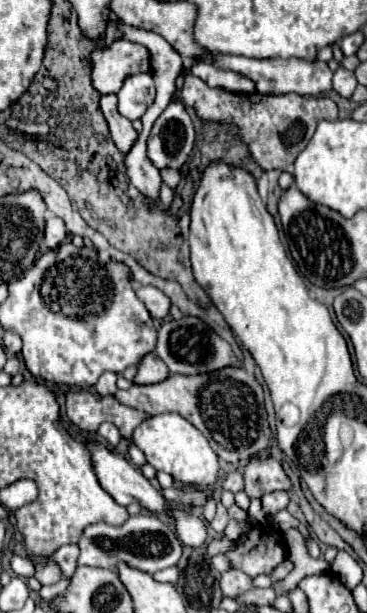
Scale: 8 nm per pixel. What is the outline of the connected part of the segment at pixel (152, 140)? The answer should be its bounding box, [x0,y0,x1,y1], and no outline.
[148,101,194,169]

